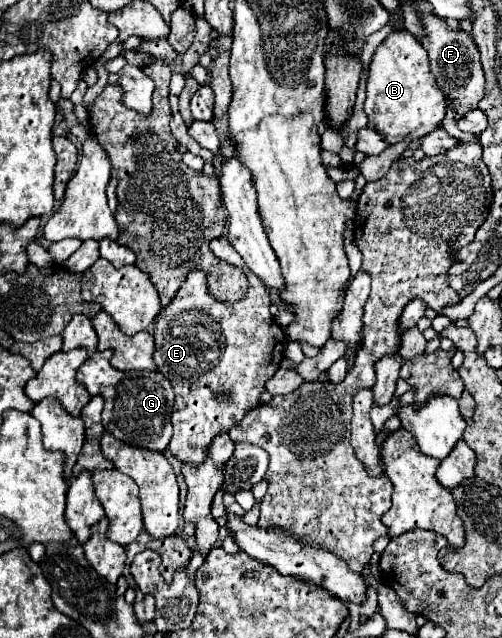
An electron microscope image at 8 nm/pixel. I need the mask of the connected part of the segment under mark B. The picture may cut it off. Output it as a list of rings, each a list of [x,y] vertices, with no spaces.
[[[406,29],[392,31],[376,49],[366,81],[368,127],[380,133],[388,143],[400,139],[418,139],[432,133],[446,113],[446,97],[430,73],[426,49]]]

